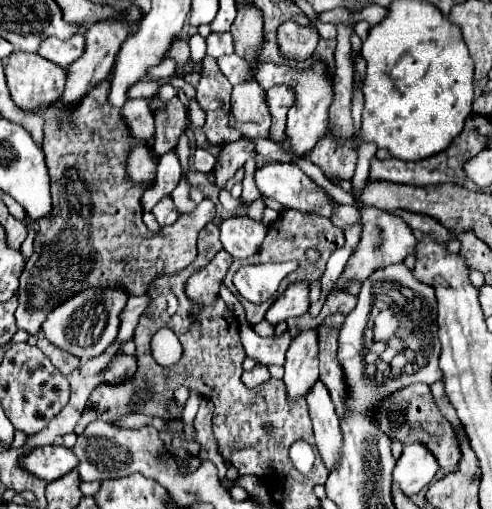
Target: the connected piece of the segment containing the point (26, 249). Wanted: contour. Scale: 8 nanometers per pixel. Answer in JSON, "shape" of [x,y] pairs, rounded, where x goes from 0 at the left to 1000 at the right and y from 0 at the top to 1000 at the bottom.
{"shape":[[[53,420],[53,434],[55,434],[55,466],[43,483],[43,495],[49,503],[49,521],[45,530],[49,528],[53,517],[61,509],[67,497],[67,473],[71,466],[71,458],[65,450],[65,440],[69,434]]]}

